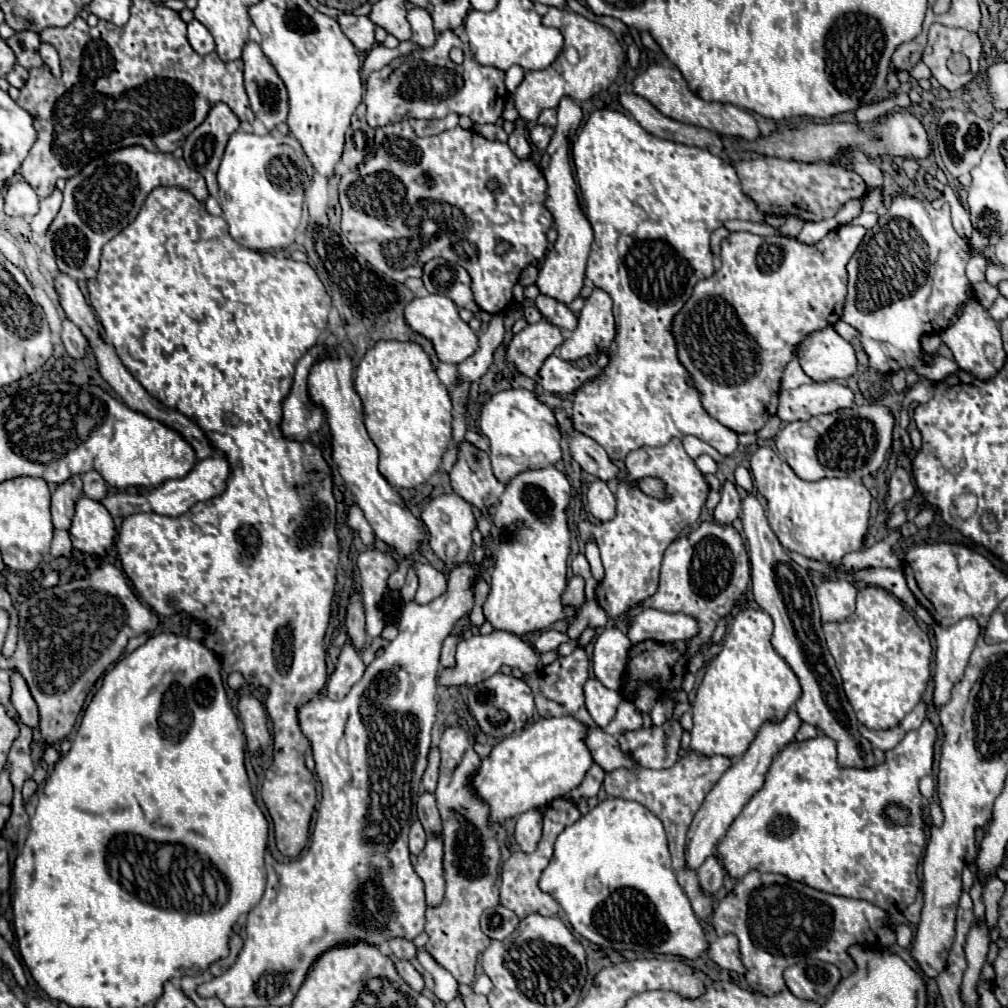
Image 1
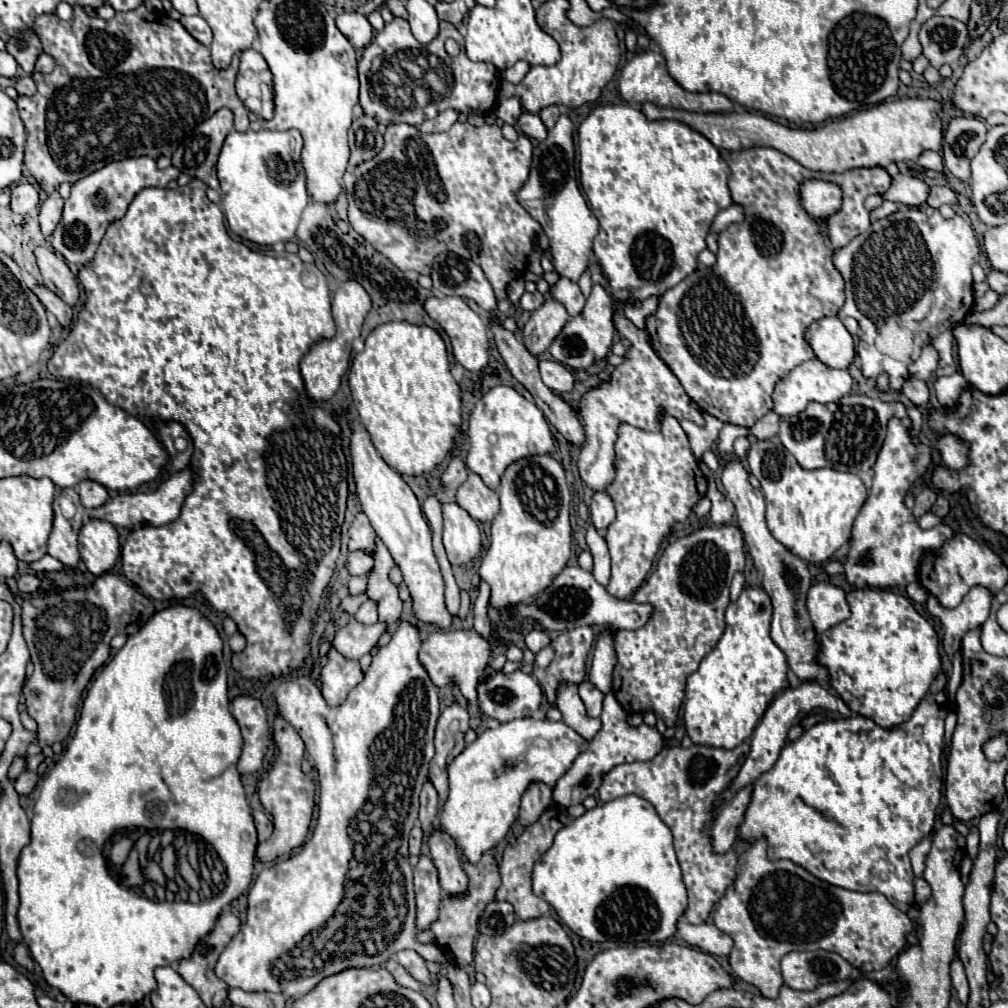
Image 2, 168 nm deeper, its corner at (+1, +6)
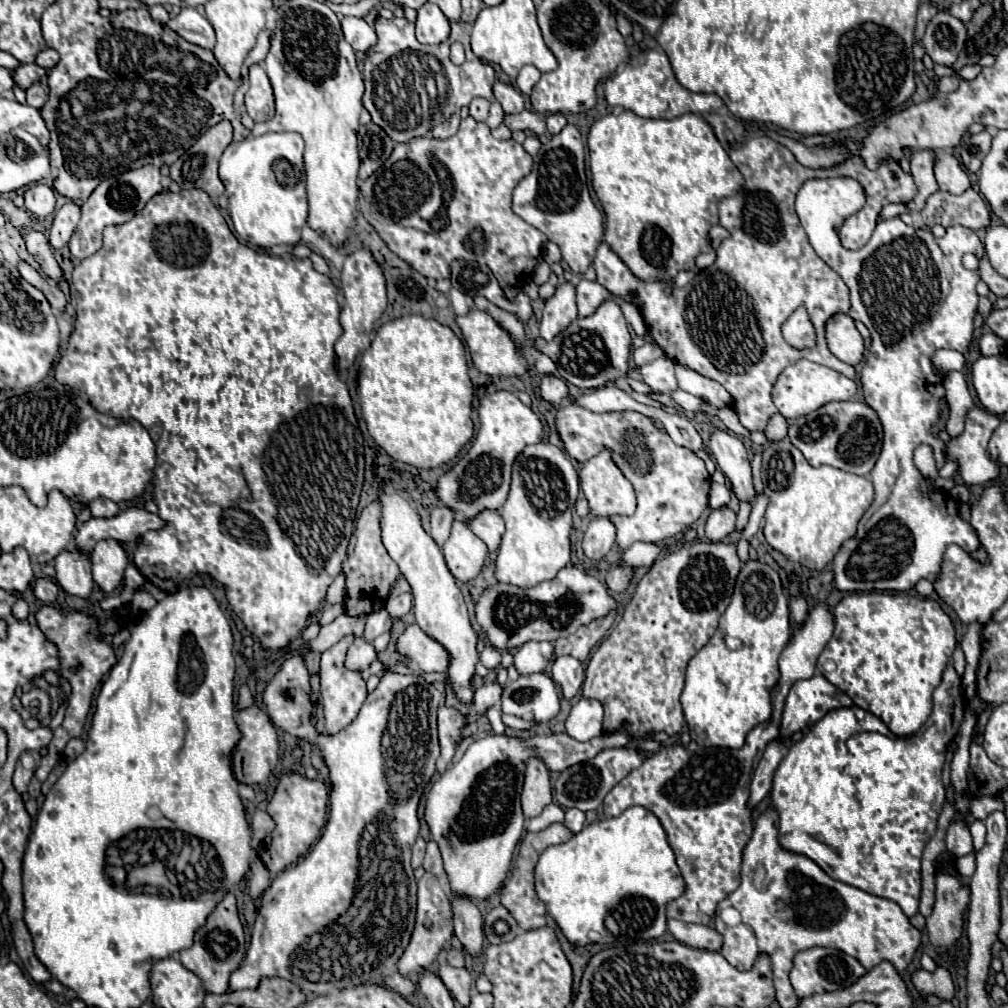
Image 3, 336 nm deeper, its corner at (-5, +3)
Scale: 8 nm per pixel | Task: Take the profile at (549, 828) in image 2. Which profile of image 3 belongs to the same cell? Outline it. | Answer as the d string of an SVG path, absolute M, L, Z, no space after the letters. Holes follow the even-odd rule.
M551 823L547 829L543 831L537 831L537 833L527 833L525 839L521 841L521 847L519 847L519 855L517 855L517 861L515 861L515 869L511 873L511 877L505 881L505 889L501 887L501 905L509 909L509 913L515 917L515 921L519 923L521 929L529 931L529 929L539 929L539 927L545 927L545 921L547 921L547 907L545 903L537 897L535 893L535 885L533 885L533 871L535 871L535 865L537 865L537 859L539 855L551 847L551 845L559 845L559 843L565 843L571 839L571 831L563 825L563 823Z

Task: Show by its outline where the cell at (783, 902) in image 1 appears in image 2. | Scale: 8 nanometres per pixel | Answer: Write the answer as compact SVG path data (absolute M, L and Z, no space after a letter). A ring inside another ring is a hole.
M755 840L741 856L737 866L735 882L725 890L719 900L713 922L719 930L733 938L733 948L729 952L731 970L761 990L765 998L777 998L783 978L779 972L779 962L785 954L793 950L829 950L841 954L851 966L859 972L883 970L903 948L907 946L907 934L913 930L913 922L901 910L897 910L883 894L879 892L851 892L829 882L815 878L811 872L801 868L791 860L769 860L767 858L767 840Z

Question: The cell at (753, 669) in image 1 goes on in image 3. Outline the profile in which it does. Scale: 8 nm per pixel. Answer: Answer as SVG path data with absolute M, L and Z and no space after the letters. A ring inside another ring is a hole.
M761 561L745 563L717 633L687 665L681 705L697 745L741 749L747 733L769 719L769 693L779 681L777 661L789 637L789 607L779 573Z

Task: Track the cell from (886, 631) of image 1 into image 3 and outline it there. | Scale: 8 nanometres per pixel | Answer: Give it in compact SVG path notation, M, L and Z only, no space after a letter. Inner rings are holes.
M853 593L837 603L833 615L835 633L819 655L823 677L847 693L857 707L877 715L893 735L905 737L915 733L931 713L933 691L957 645L951 619L935 601L909 593Z

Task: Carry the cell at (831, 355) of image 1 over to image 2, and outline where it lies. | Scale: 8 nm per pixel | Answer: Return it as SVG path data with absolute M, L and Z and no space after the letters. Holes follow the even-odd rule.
M837 316L815 320L807 330L807 342L817 358L831 368L847 368L855 358L853 336Z

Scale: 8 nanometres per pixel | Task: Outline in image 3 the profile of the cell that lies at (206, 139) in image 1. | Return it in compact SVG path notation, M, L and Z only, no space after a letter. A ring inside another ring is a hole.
M229 121L217 123L171 165L171 179L181 183L183 189L199 187L207 191L213 199L217 199L225 191L217 175L217 167L221 153L231 143L231 139L233 139L231 123Z

